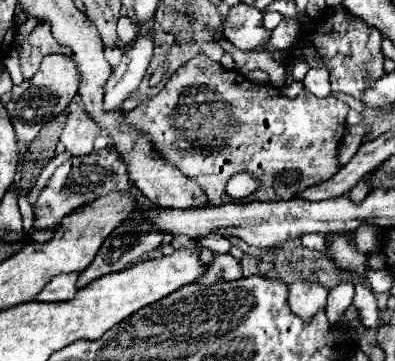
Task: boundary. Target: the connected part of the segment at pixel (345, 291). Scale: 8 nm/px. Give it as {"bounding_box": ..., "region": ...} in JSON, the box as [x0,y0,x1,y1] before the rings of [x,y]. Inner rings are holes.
{"bounding_box":[325,283,354,325],"region":[[[341,283],[329,290],[325,311],[331,325],[337,323],[352,304],[353,297],[354,285],[352,283]]]}

